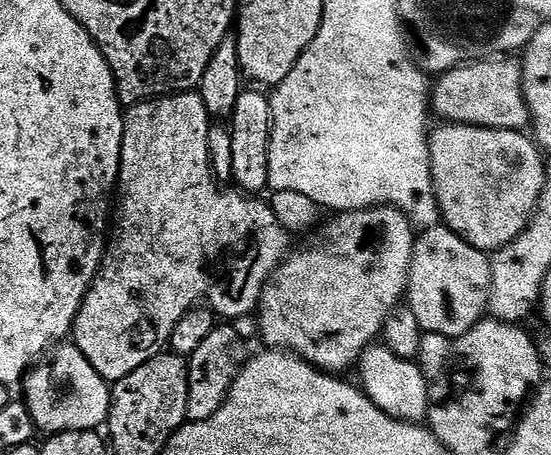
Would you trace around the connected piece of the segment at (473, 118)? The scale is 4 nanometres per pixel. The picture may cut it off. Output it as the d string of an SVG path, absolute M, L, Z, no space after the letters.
M492 57L490 59L481 59L477 63L466 63L463 67L454 67L451 71L444 71L442 75L434 80L433 90L429 95L429 107L432 112L435 111L440 115L440 120L448 123L464 123L470 127L492 127L493 129L501 129L502 131L517 131L526 128L529 123L527 113L527 103L523 99L523 68L518 62L515 63L511 57Z

